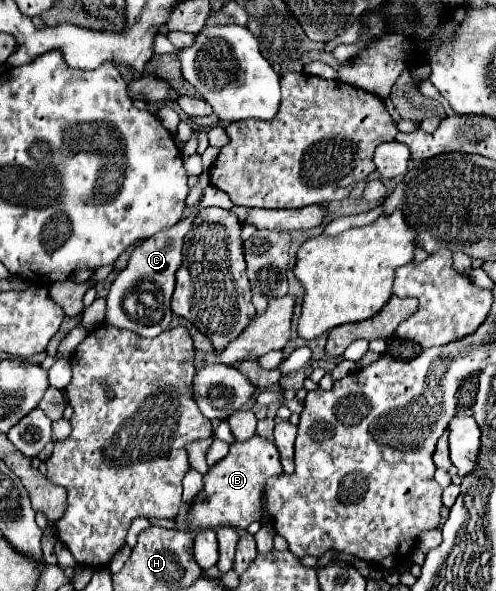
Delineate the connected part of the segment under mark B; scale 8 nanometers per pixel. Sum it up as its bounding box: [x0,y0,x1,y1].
[190,437,282,529]

